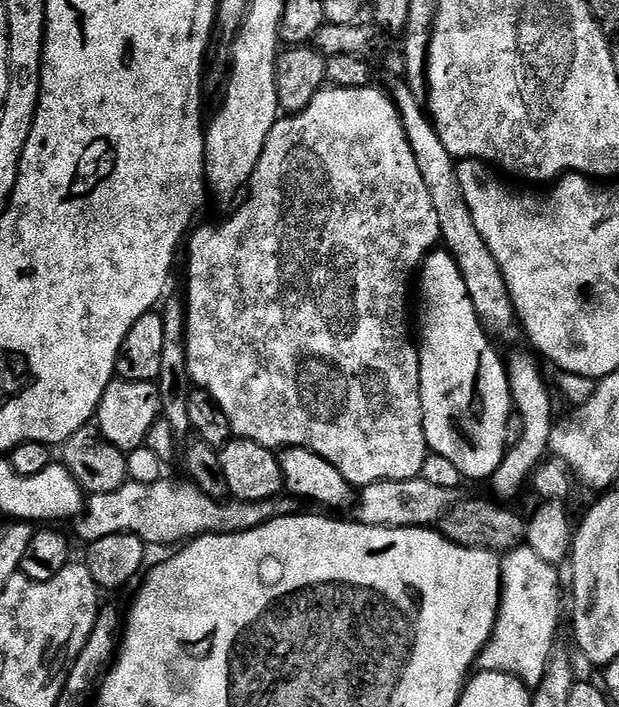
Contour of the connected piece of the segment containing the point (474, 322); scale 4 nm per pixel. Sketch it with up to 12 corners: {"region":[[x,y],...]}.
{"region":[[447,250],[418,273],[426,442],[465,481],[510,447],[508,369]]}

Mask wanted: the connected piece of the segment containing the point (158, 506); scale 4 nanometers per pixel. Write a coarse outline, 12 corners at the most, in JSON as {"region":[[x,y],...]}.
{"region":[[165,478],[89,495],[84,542],[129,532],[148,546],[245,532],[292,498],[215,500]]}

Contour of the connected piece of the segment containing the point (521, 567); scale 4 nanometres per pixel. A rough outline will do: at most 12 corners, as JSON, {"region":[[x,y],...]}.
{"region":[[527,546],[500,565],[500,610],[475,667],[529,690],[560,632],[557,565]]}

